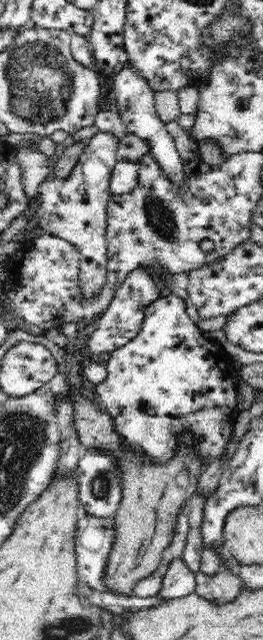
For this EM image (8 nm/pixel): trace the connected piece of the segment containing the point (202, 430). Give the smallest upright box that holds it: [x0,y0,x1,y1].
[95,294,239,473]

